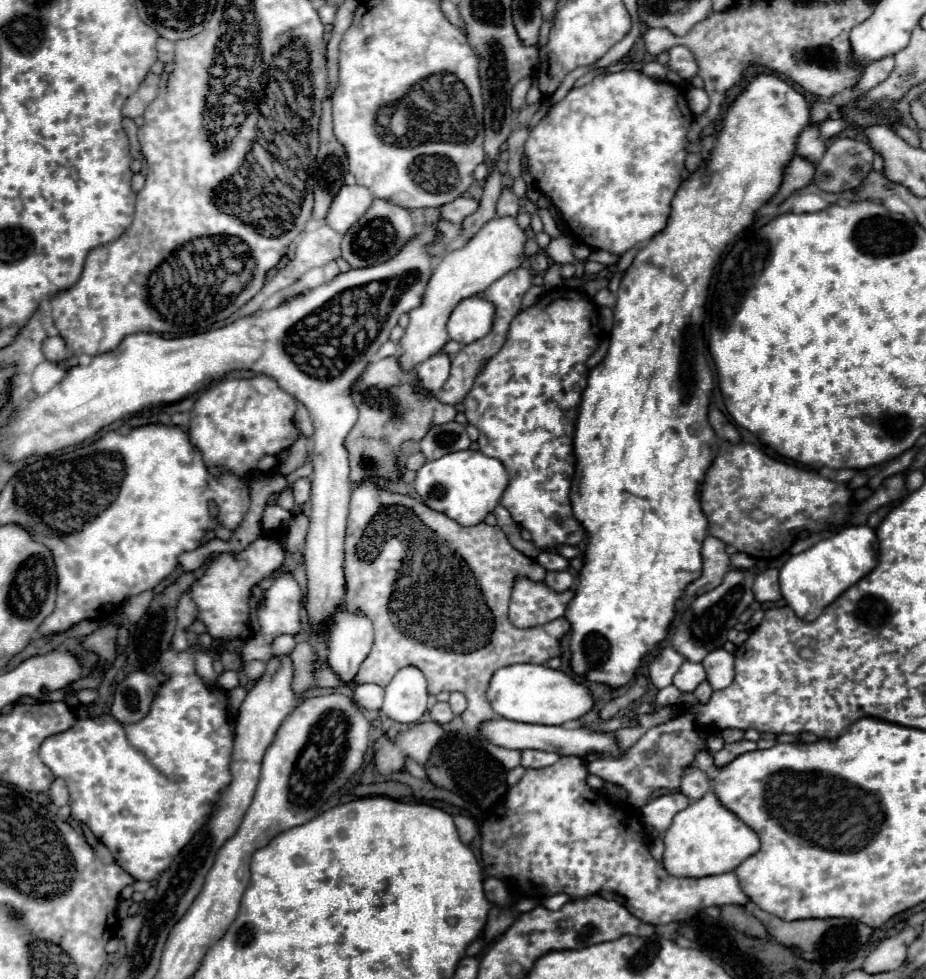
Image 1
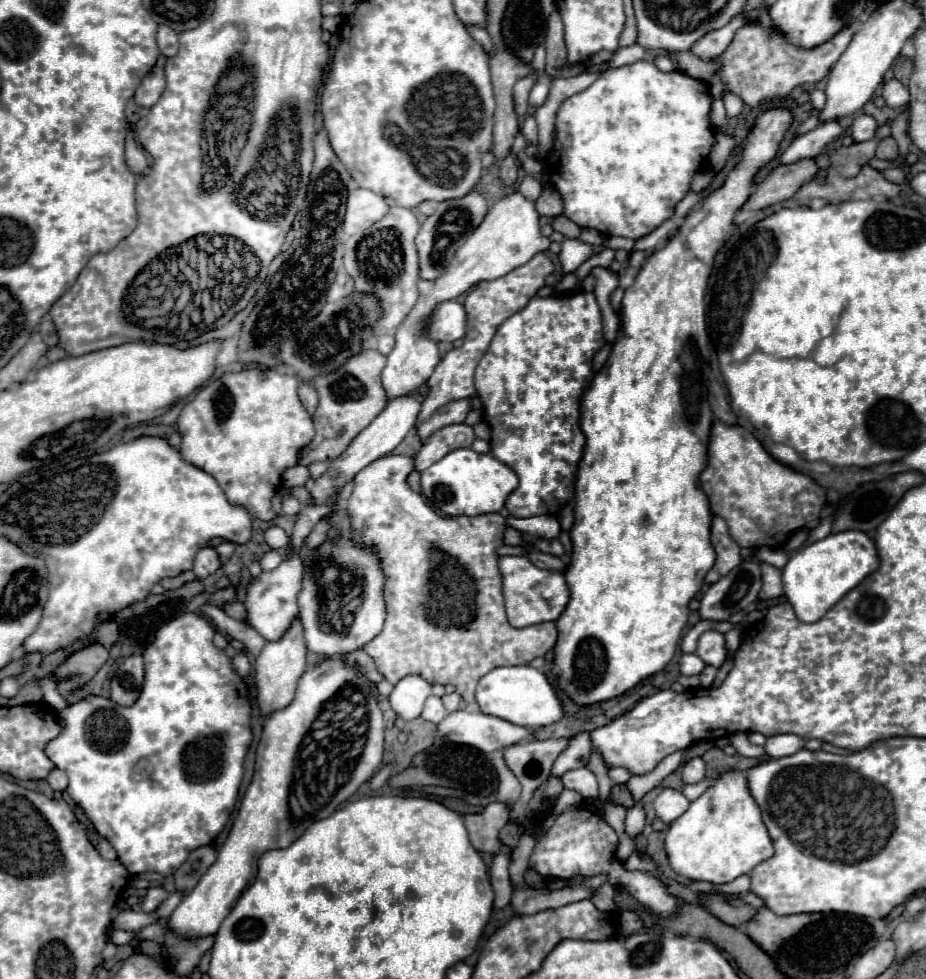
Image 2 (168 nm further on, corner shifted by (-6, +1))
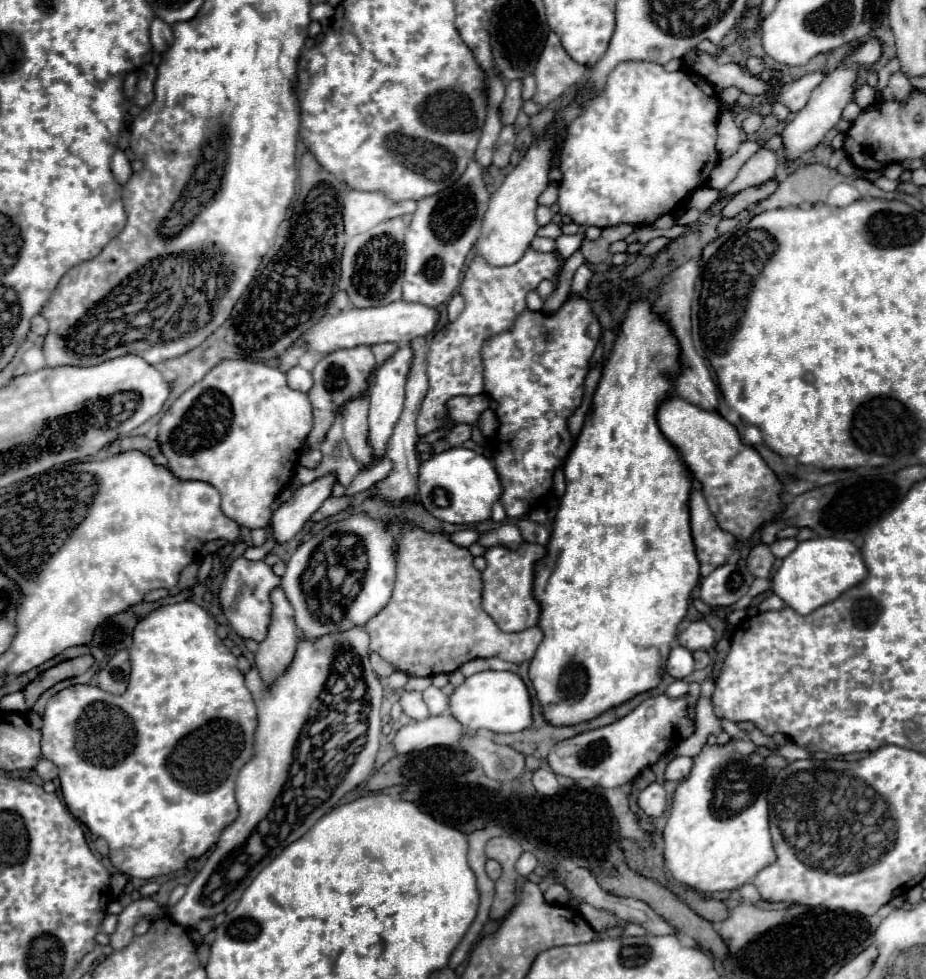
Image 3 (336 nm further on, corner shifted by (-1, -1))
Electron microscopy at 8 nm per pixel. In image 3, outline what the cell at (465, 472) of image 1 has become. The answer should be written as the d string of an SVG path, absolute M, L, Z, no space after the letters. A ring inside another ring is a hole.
M453 447L431 455L419 469L419 495L423 507L437 519L457 525L475 525L491 517L493 503L501 497L499 475L493 461L473 449Z

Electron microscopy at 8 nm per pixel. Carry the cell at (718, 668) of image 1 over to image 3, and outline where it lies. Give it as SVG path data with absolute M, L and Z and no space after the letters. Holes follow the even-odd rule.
M691 621L677 637L677 643L683 645L689 651L697 651L697 649L713 649L715 645L715 631L703 621Z

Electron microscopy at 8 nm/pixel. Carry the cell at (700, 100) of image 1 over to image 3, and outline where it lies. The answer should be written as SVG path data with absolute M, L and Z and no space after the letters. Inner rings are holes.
M727 109L721 111L719 123L717 123L717 131L719 131L719 137L717 137L719 155L721 157L731 157L741 145L741 131L739 131L731 111L727 111Z

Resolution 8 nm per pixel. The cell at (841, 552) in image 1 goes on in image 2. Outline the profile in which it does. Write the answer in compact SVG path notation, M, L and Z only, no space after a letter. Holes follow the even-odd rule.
M864 531L832 533L800 551L796 551L782 569L784 595L794 607L796 617L802 623L816 623L824 613L838 603L850 589L854 589L864 577L878 569L878 551L874 541Z

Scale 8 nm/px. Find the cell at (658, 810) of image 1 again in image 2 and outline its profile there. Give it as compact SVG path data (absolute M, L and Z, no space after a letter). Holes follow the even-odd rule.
M662 789L660 795L654 801L656 815L666 825L670 825L676 817L680 817L688 809L688 805L690 805L690 801L680 791L676 791L676 789Z

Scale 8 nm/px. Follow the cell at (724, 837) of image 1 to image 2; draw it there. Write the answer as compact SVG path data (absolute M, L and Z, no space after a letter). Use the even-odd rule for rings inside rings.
M728 771L688 811L670 823L664 841L670 867L692 881L728 883L750 873L758 863L774 855L772 839L762 823L760 809L746 787L740 771Z

